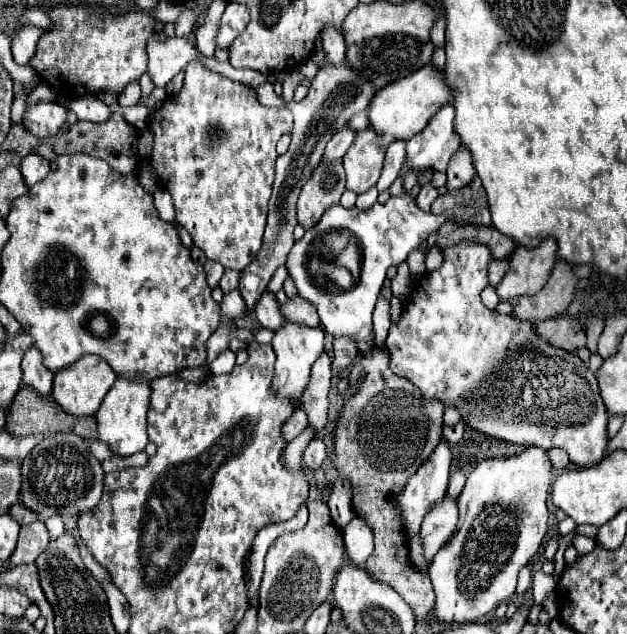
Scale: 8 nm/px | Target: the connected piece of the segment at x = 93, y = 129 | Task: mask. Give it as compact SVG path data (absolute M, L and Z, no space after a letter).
M114 113L112 119L108 119L106 123L90 123L90 121L76 121L74 125L68 127L68 131L62 131L60 135L56 135L56 145L54 145L54 153L56 155L70 155L70 153L86 153L92 157L100 157L104 159L114 171L122 171L122 175L130 175L136 171L138 167L138 131L124 119L122 113Z

